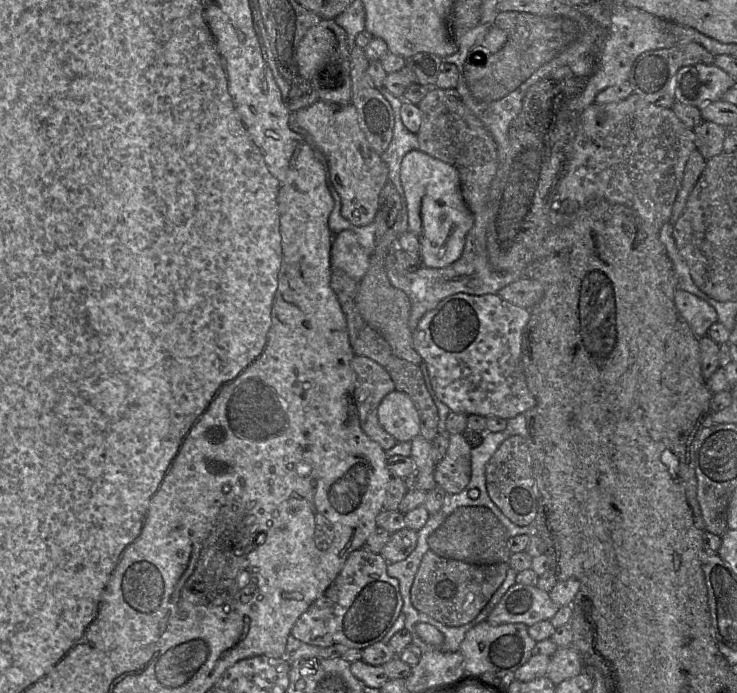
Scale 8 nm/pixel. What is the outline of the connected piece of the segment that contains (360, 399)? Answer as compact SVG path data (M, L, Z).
M355 354L352 366L356 372L355 402L361 427L387 451L398 441L381 426L378 407L383 398L395 390L395 384L387 370L369 357Z

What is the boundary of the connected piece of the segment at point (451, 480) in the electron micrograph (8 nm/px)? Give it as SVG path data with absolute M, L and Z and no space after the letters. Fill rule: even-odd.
M450 434L449 446L443 459L436 463L435 481L448 494L462 492L471 479L472 446L463 434Z

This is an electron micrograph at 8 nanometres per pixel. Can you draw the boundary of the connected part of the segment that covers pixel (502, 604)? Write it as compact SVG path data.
M515 583L493 608L487 621L492 625L523 623L529 627L539 621L551 620L559 607L561 606L551 600L549 593L539 589L537 586Z

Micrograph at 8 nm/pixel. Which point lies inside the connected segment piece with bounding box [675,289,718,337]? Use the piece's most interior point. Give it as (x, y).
(700, 315)

